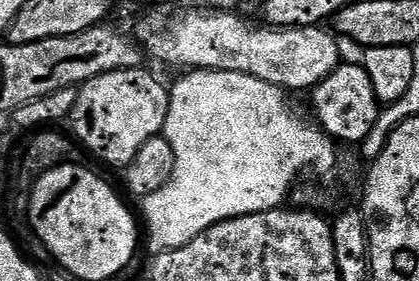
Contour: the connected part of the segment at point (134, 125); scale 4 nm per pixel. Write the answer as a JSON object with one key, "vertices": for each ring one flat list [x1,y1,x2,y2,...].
{"vertices":[[145,67,136,69,116,69,110,73,99,75,95,79,85,82,77,89,77,102,71,114,73,121,72,136,82,146,85,145,101,161,109,165,124,167,139,155,139,147,147,143,147,139,158,136,164,130,165,120,169,114,170,90,165,89,145,70]]}

